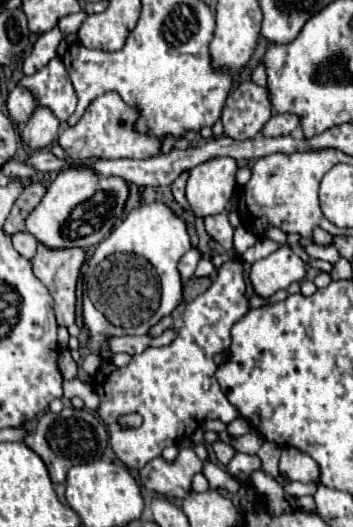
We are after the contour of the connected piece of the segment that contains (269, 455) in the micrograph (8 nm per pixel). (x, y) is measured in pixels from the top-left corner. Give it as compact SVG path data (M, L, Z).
M264 441L264 445L260 447L258 457L262 459L262 469L264 469L266 475L272 475L272 477L280 475L280 471L278 471L280 451L282 451L282 447L276 445L276 443L272 443L272 441Z

